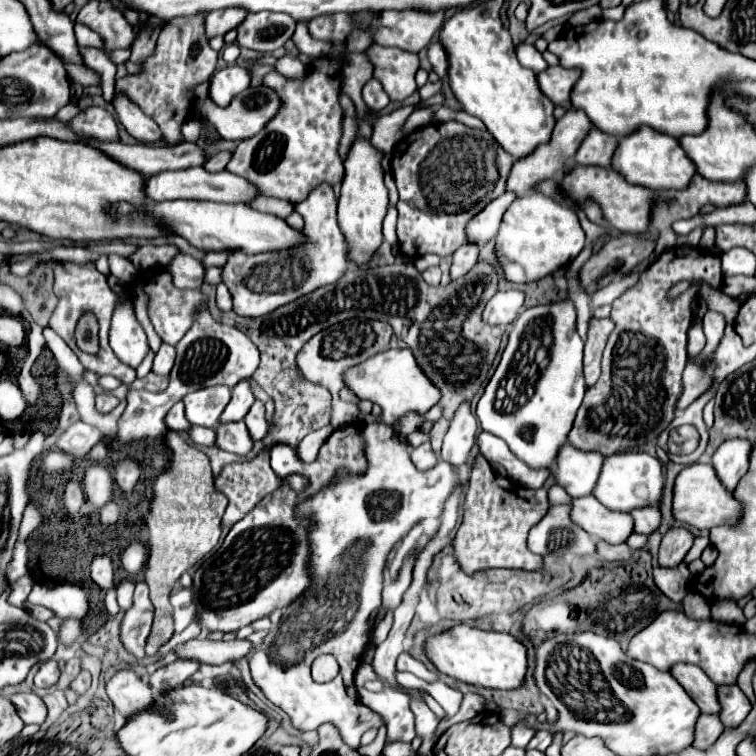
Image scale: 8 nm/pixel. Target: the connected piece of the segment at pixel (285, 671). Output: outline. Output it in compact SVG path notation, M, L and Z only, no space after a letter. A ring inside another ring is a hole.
M367 420L361 426L361 434L365 440L365 456L369 464L365 474L337 470L331 484L327 484L315 496L297 504L295 516L297 520L307 522L309 528L309 552L313 552L313 556L309 556L309 564L313 568L313 588L309 588L305 596L299 596L293 604L283 608L279 626L263 638L259 648L249 658L253 682L271 704L281 708L291 718L293 728L307 732L317 730L321 724L329 722L339 728L341 738L351 748L359 748L359 740L365 730L369 730L371 726L381 726L381 718L359 702L353 676L369 644L369 618L381 606L383 572L387 568L389 554L415 524L423 522L425 518L437 518L441 514L443 502L457 486L457 474L453 466L443 460L439 460L427 472L417 470L409 458L409 446L401 442L387 424ZM319 654L333 654L341 666L337 678L329 684L315 684L311 678L311 664Z

